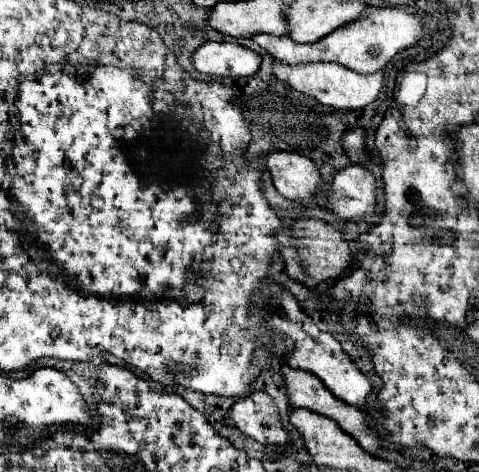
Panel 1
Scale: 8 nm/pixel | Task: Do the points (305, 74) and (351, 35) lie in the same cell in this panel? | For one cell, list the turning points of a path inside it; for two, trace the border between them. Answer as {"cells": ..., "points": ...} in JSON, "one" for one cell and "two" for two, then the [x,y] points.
{"cells":"two","points":[[274,60],[286,63],[287,65],[304,65],[318,62],[338,63],[347,69],[352,69],[362,74],[382,71]]}

